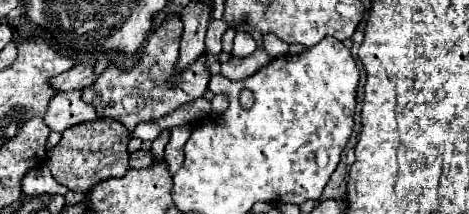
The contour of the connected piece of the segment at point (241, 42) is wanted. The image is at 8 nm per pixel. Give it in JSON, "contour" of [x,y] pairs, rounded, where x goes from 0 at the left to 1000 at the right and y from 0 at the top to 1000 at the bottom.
{"contour":[[[507,136],[503,173],[499,173],[499,238],[495,238],[495,257],[499,266],[525,266],[542,229],[546,229],[546,192],[537,182],[537,164],[529,145],[520,145],[520,136]]]}

